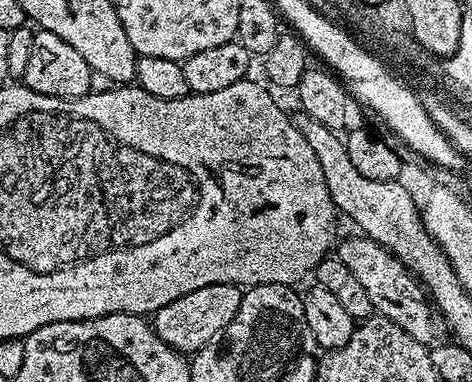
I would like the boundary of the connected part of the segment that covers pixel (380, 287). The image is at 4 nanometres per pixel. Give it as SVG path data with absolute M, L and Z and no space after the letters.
M363 235L355 236L339 242L341 245L338 256L342 263L346 263L346 267L350 267L350 271L354 271L354 275L358 275L358 283L366 287L373 310L379 316L390 319L390 323L398 323L398 327L402 327L406 335L414 335L418 343L429 347L435 346L438 338L432 330L434 306L416 274L393 257L388 246L380 245L377 241L371 241L369 237Z

